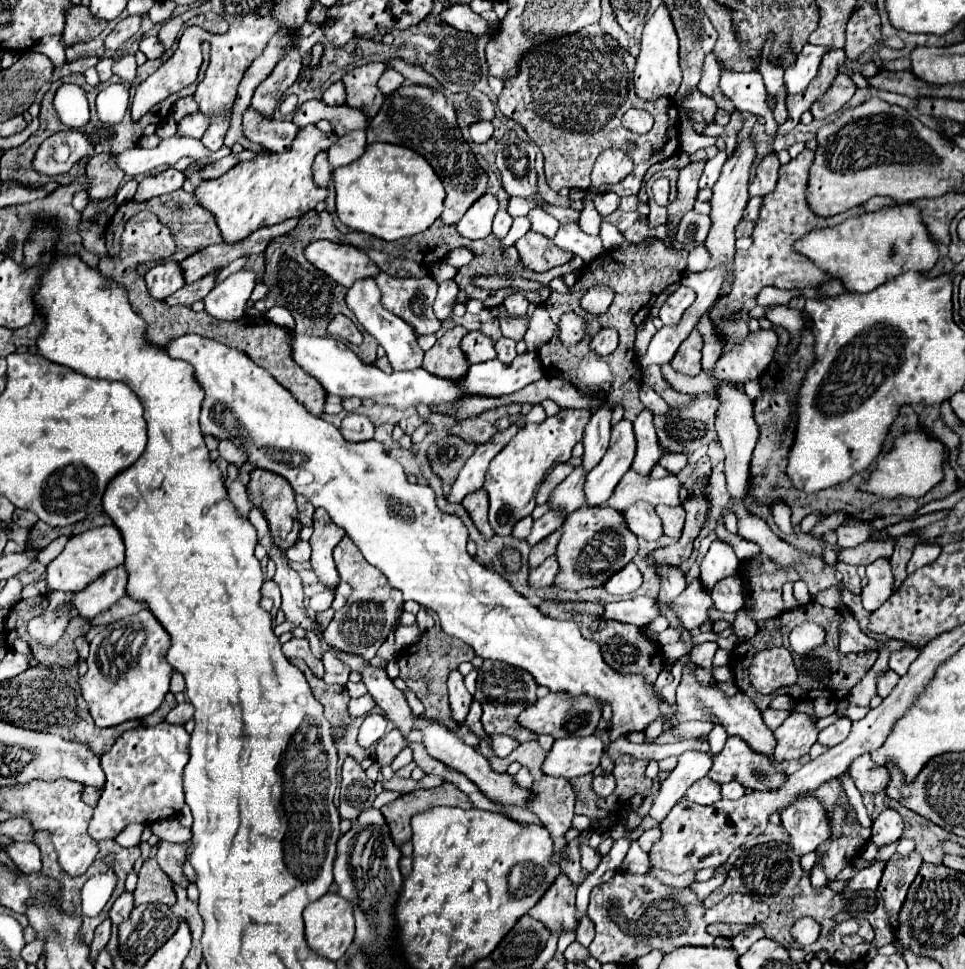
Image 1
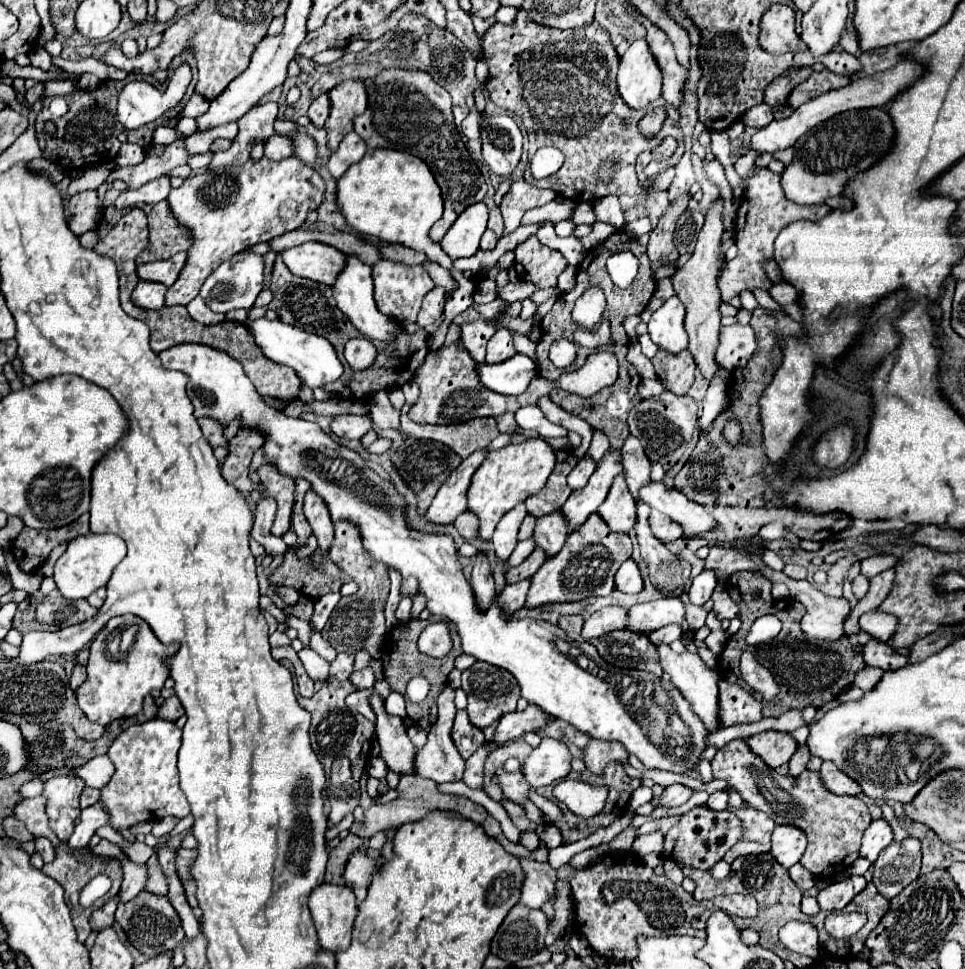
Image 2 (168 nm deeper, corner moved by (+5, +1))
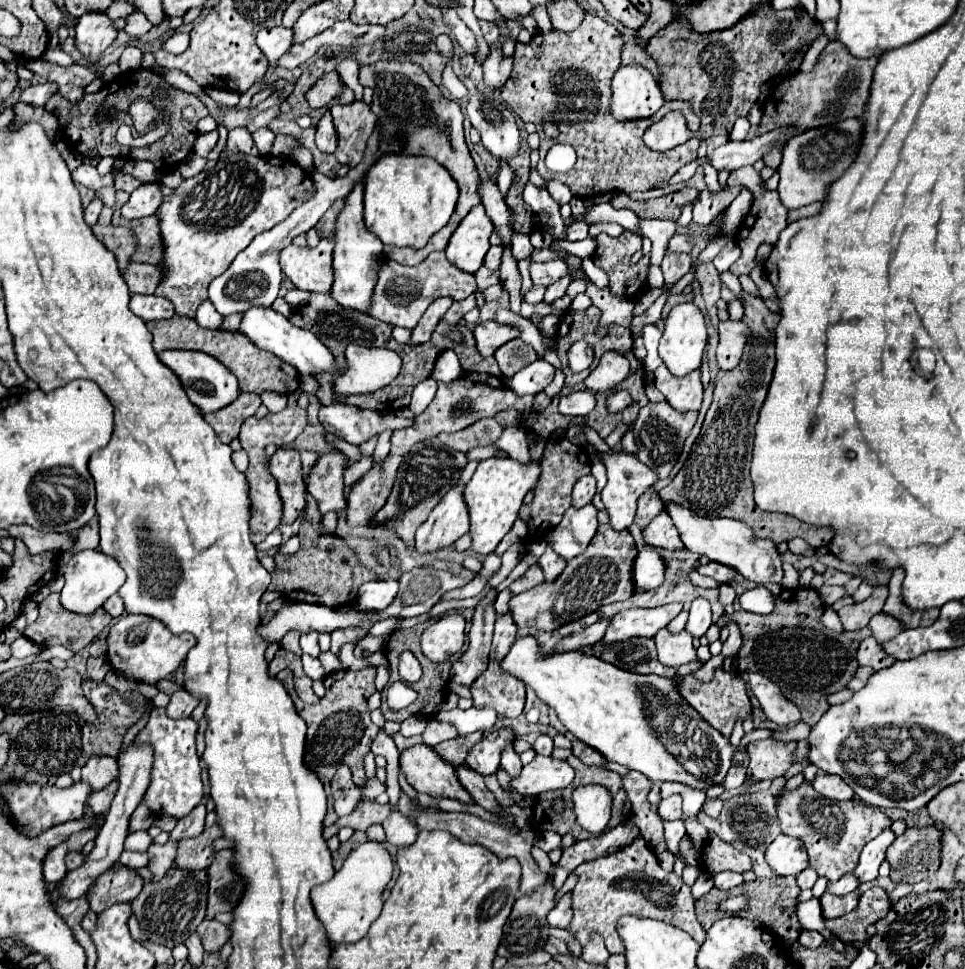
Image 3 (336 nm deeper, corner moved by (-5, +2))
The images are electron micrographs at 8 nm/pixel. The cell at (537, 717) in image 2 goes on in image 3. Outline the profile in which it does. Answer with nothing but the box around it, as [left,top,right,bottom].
[464,728,514,776]

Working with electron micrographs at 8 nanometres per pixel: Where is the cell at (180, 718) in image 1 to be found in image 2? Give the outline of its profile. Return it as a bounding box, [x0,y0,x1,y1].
[158,697,184,721]

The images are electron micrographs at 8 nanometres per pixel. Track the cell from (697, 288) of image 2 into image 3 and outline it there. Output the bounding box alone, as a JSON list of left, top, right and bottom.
[633,288,662,316]

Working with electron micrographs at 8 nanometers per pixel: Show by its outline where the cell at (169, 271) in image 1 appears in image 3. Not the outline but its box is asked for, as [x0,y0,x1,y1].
[130,294,174,322]

